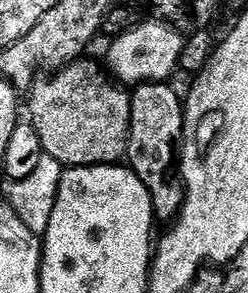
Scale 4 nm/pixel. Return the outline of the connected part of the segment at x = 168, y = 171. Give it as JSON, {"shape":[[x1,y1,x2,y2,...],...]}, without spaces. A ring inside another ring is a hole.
{"shape":[[146,83,138,85,132,90,133,114,131,115,131,131,129,132,129,152,127,154,128,168,132,169,139,179,149,189,153,215,158,222,176,222,181,215,181,208,185,202,185,187,179,180,179,143,185,139,185,106,182,94,177,94,169,83]]}

